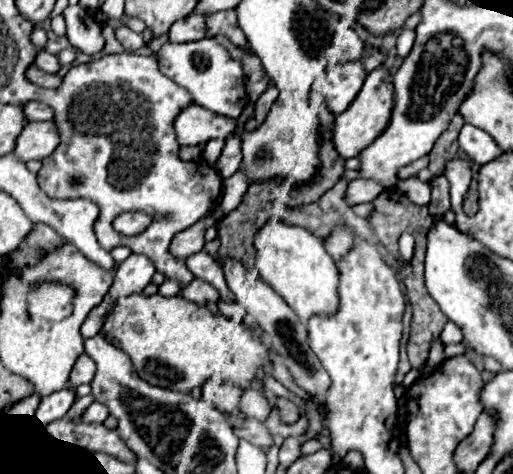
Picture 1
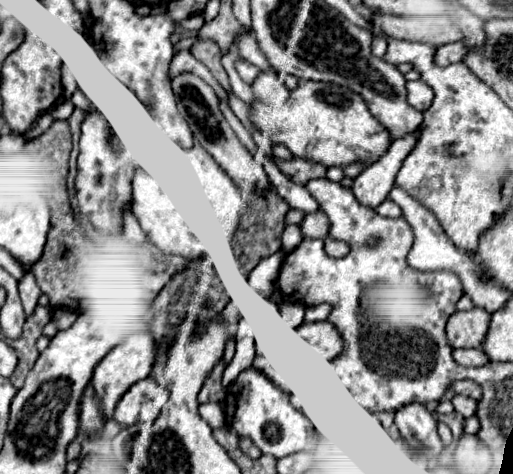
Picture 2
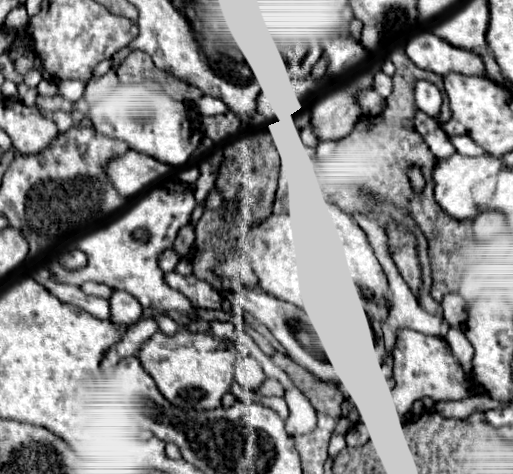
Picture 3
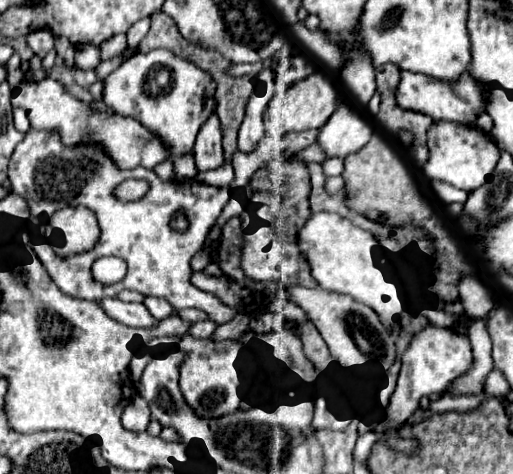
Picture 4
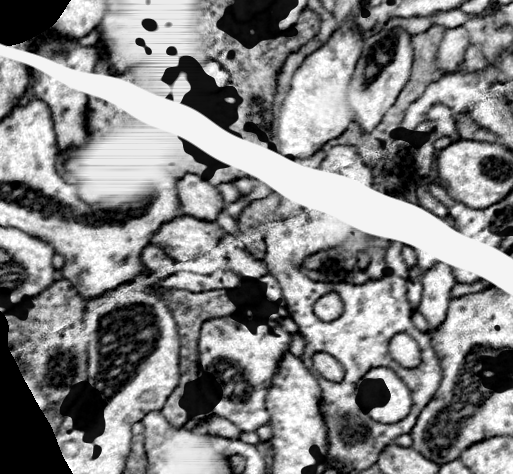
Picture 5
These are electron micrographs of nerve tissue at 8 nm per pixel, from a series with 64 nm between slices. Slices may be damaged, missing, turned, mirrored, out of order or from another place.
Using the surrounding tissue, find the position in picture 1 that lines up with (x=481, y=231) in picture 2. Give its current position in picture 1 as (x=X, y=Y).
(x=22, y=230)

